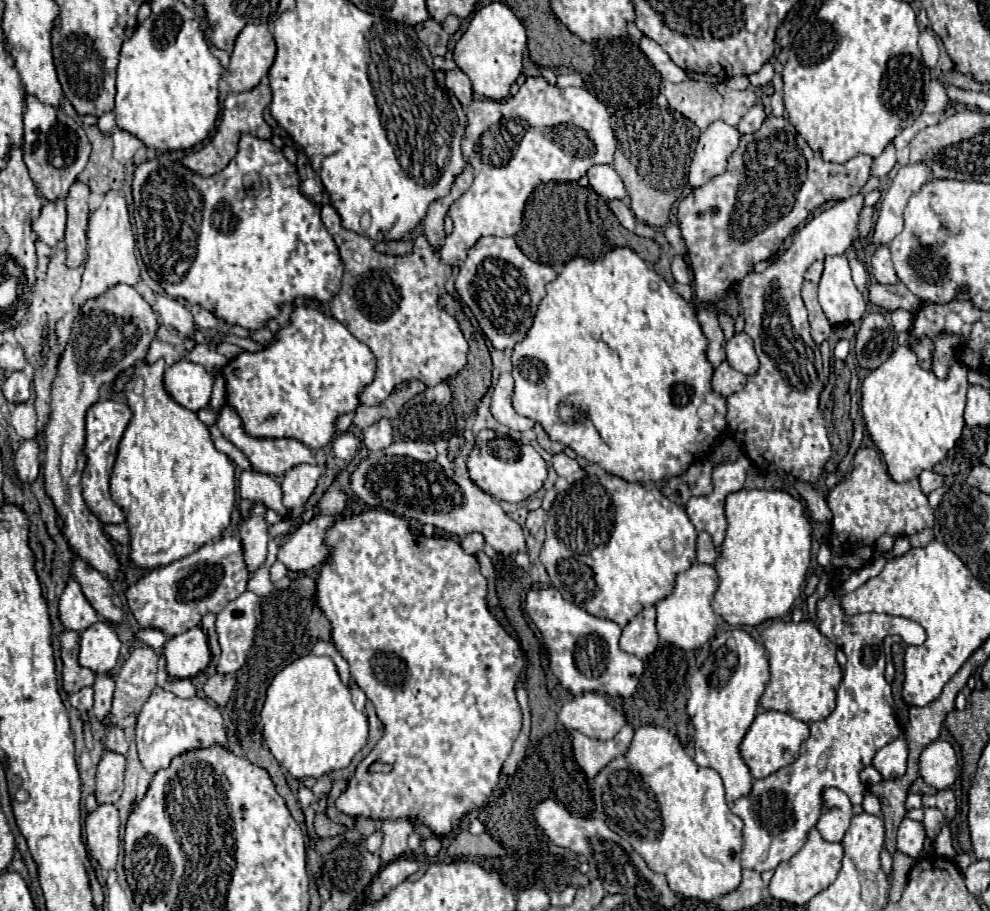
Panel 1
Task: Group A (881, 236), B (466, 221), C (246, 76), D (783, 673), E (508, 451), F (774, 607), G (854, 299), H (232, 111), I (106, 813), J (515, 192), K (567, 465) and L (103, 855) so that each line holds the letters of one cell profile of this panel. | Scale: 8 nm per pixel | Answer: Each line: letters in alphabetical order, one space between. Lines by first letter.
A
B J
C
D
E
F
G
H
I L
K

